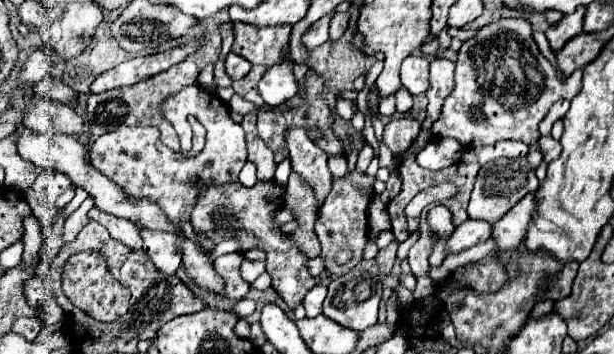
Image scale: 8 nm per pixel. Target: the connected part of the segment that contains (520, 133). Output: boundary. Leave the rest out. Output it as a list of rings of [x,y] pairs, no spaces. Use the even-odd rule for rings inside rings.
[[[502,18],[478,30],[478,34],[464,42],[458,52],[456,62],[456,88],[446,98],[442,106],[440,120],[434,124],[432,132],[440,138],[454,138],[462,144],[462,140],[472,140],[472,148],[476,146],[492,145],[502,140],[522,141],[530,145],[538,138],[538,122],[548,114],[550,106],[560,98],[574,98],[582,88],[582,70],[576,70],[572,78],[560,82],[556,78],[556,70],[552,64],[540,54],[534,38],[532,28],[526,20],[520,18]],[[500,94],[510,94],[508,104],[500,104]]]

